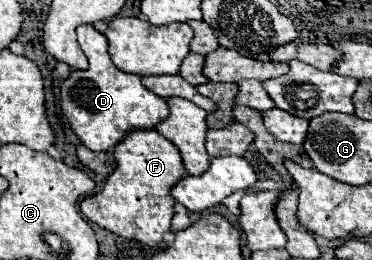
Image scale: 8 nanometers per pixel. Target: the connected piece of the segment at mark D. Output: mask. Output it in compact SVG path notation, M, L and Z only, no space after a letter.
M94 26L78 28L78 44L82 46L90 68L74 70L70 78L62 84L62 110L76 132L76 136L94 152L114 152L114 146L126 138L132 130L152 130L156 124L168 118L168 102L160 96L154 96L148 88L142 86L138 76L120 72L108 54L108 40L104 34L94 30Z

